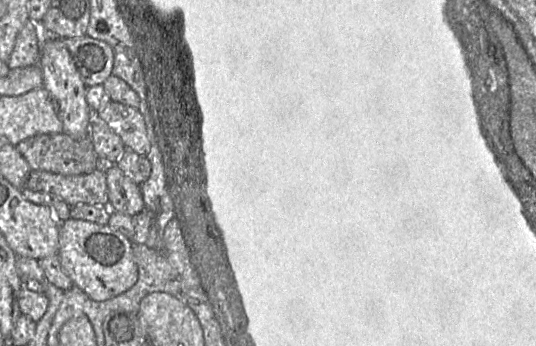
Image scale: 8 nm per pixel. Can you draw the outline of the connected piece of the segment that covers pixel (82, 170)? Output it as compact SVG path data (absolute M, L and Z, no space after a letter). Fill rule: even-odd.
M65 133L41 134L27 138L16 145L32 171L47 171L63 176L82 175L93 172L103 166L96 155L90 134L74 139Z

